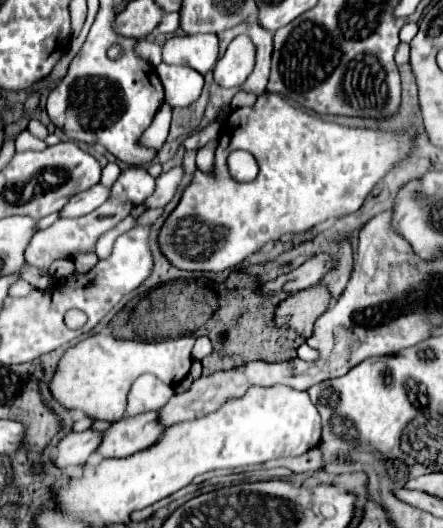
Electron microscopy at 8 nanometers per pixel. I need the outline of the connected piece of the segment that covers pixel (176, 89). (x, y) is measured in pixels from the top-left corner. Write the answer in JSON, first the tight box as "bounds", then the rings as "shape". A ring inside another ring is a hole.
{"bounds":[156,62,204,108],"shape":[[[162,62],[156,66],[156,74],[162,80],[166,102],[172,108],[190,106],[192,102],[196,102],[204,86],[204,76],[188,66],[174,66]]]}

